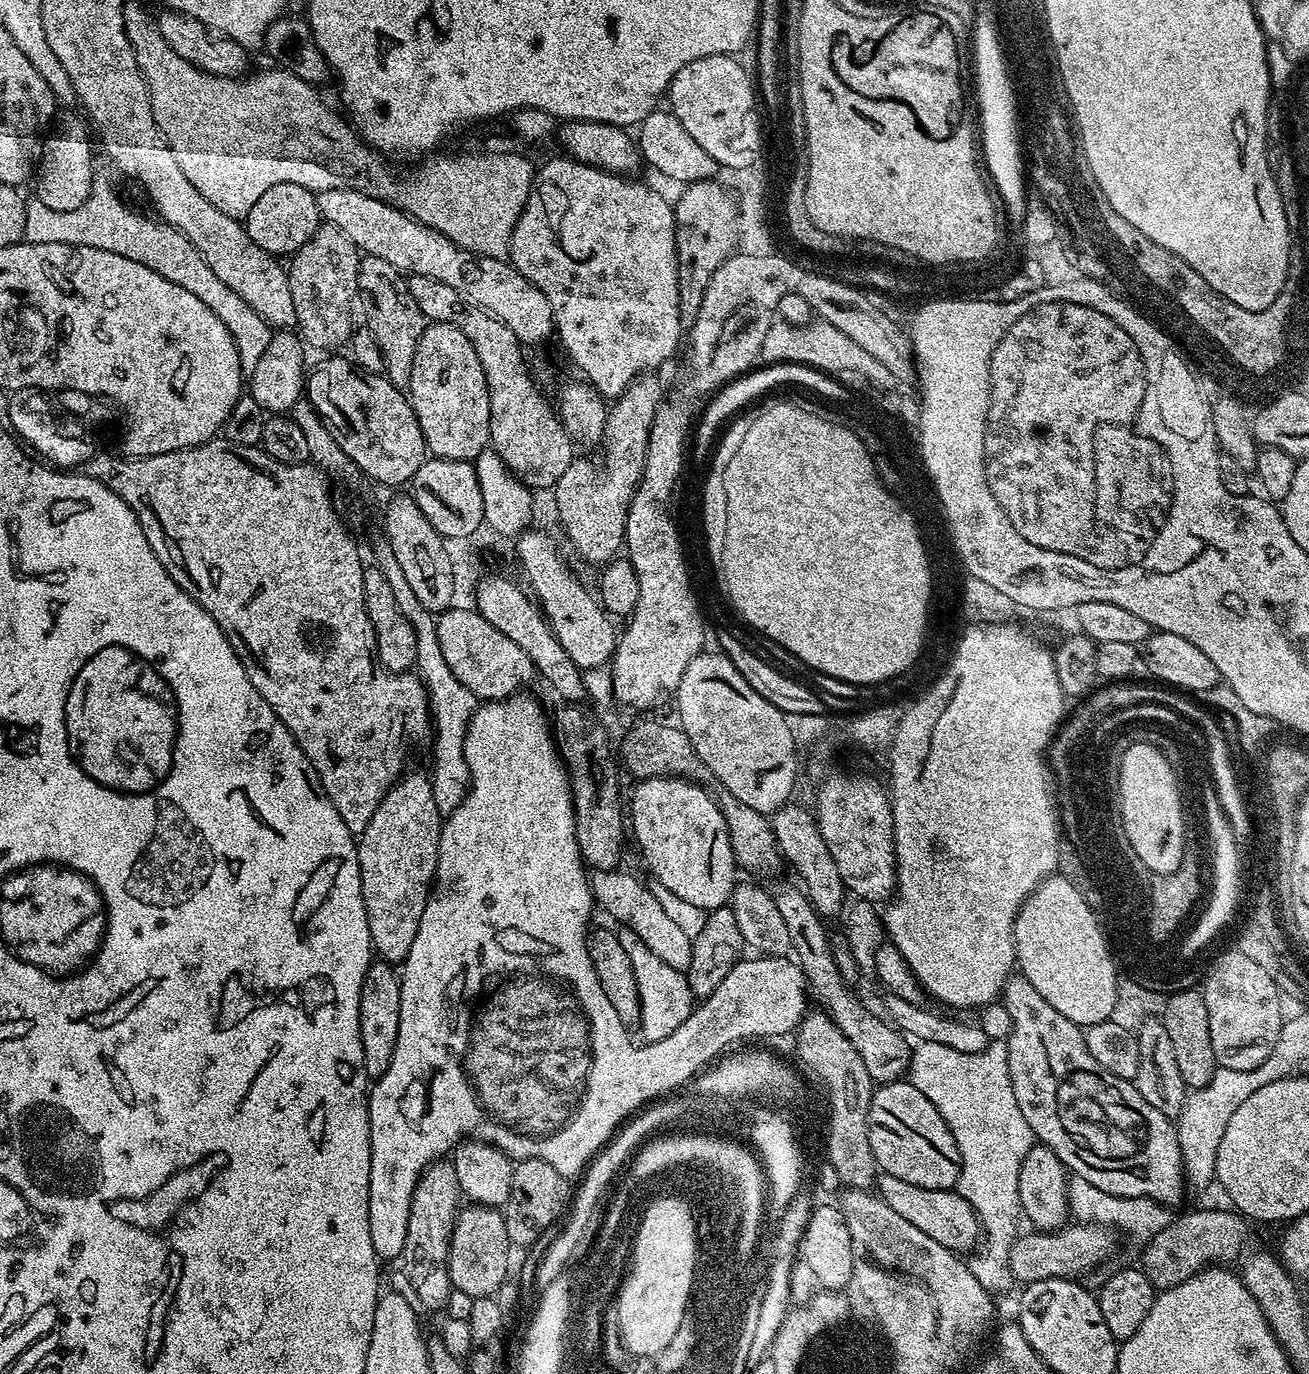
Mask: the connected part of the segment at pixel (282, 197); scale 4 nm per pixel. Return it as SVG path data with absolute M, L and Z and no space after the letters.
M282 182L278 186L270 186L254 206L250 206L246 217L246 227L250 238L270 255L277 258L291 257L293 252L315 234L321 227L320 211L316 205L316 193L302 186L294 186L294 182Z

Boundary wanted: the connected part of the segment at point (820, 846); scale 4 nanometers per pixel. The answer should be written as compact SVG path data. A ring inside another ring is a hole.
M789 802L782 805L778 811L771 813L770 823L777 849L786 864L796 871L797 878L801 880L799 883L802 885L802 891L814 906L816 913L821 918L838 914L840 916L846 904L846 901L844 902L846 889L842 882L842 874L838 874L838 865L830 855L830 849L826 847L822 830L818 830L815 811L811 807L803 808L796 803Z

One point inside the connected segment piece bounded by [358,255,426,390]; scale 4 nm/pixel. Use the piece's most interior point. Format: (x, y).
(393, 317)

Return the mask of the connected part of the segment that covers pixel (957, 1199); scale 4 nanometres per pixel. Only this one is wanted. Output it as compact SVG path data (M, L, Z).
M881 1175L878 1180L878 1195L886 1202L886 1206L890 1206L890 1210L902 1214L902 1218L918 1226L922 1234L930 1234L930 1238L954 1253L971 1253L981 1239L980 1224L976 1221L970 1202L966 1202L966 1198L962 1198L955 1190L926 1190L922 1186L910 1186L910 1182L902 1182L893 1176Z

